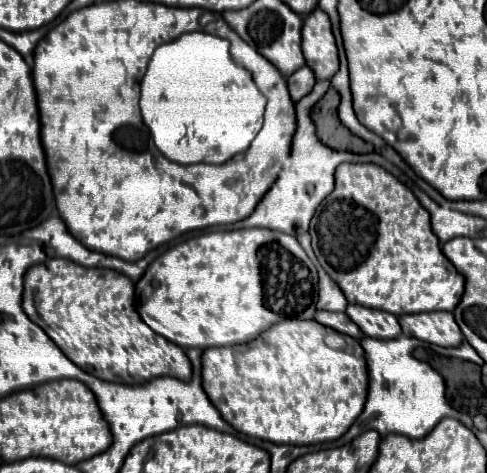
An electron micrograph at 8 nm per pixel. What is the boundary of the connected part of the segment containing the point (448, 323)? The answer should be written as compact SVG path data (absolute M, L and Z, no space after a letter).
M422 312L422 314L404 314L400 318L402 332L414 336L428 344L436 346L460 346L464 336L452 316L452 312Z

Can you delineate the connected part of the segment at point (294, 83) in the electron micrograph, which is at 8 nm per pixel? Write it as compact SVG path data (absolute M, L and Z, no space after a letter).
M302 66L300 70L296 70L292 76L288 76L288 88L290 88L290 96L292 100L300 100L304 98L316 84L316 76L312 76L312 68Z

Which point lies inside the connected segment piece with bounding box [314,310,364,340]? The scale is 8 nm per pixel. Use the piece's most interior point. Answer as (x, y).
(340, 322)

